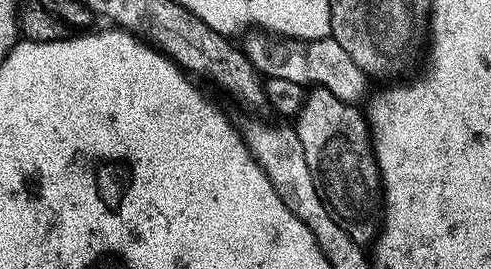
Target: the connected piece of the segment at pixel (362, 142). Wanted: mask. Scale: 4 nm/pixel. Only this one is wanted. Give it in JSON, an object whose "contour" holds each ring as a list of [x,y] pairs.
{"contour":[[[316,86],[306,92],[303,108],[294,116],[293,126],[300,138],[305,153],[305,162],[313,177],[313,185],[326,206],[329,217],[360,245],[370,244],[378,234],[381,221],[378,211],[381,207],[381,184],[379,182],[379,166],[375,160],[375,152],[371,141],[371,130],[367,125],[364,112],[358,106],[343,103],[330,91]]]}

